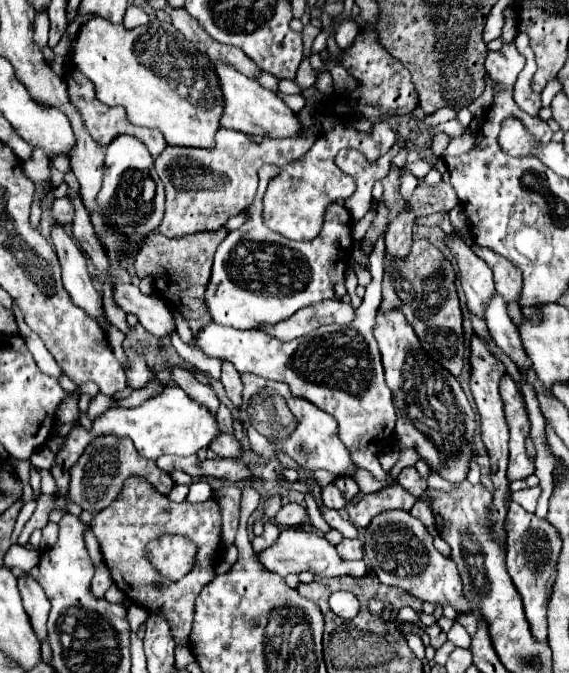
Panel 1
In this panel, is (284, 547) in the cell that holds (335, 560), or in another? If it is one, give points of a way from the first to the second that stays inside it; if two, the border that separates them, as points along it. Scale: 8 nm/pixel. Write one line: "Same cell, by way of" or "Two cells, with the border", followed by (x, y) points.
Same cell, by way of (290, 544)

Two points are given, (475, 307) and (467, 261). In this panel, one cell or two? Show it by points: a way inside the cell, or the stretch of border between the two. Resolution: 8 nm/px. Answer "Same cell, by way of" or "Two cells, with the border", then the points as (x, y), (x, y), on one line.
Same cell, by way of (468, 289)

